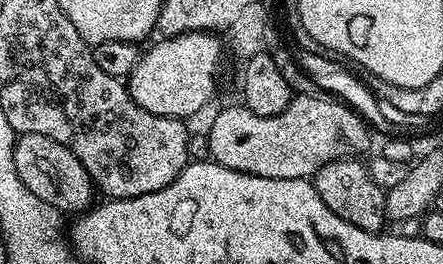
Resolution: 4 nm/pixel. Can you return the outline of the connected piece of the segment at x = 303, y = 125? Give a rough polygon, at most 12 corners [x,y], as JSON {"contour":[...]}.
{"contour":[[291,96],[280,115],[242,103],[208,130],[212,160],[268,179],[310,179],[362,155],[349,105]]}

